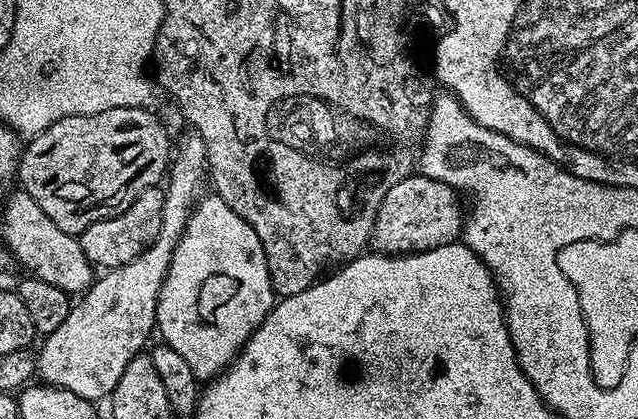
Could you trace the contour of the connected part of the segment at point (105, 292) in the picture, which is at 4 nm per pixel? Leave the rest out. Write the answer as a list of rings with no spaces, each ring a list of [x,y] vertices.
[[[188,133],[183,143],[178,143],[174,151],[169,173],[165,178],[165,193],[163,207],[161,208],[161,232],[157,240],[141,256],[129,260],[129,264],[118,266],[92,281],[89,289],[72,305],[69,316],[65,316],[65,324],[57,328],[57,332],[46,335],[42,339],[43,347],[37,350],[37,374],[48,386],[60,386],[63,390],[73,392],[82,398],[92,400],[106,399],[117,386],[121,372],[148,345],[147,337],[156,329],[157,300],[161,292],[161,284],[169,272],[169,264],[173,260],[173,252],[183,235],[185,224],[189,220],[193,203],[204,193],[205,179],[209,174],[207,165],[207,149],[197,133]]]

